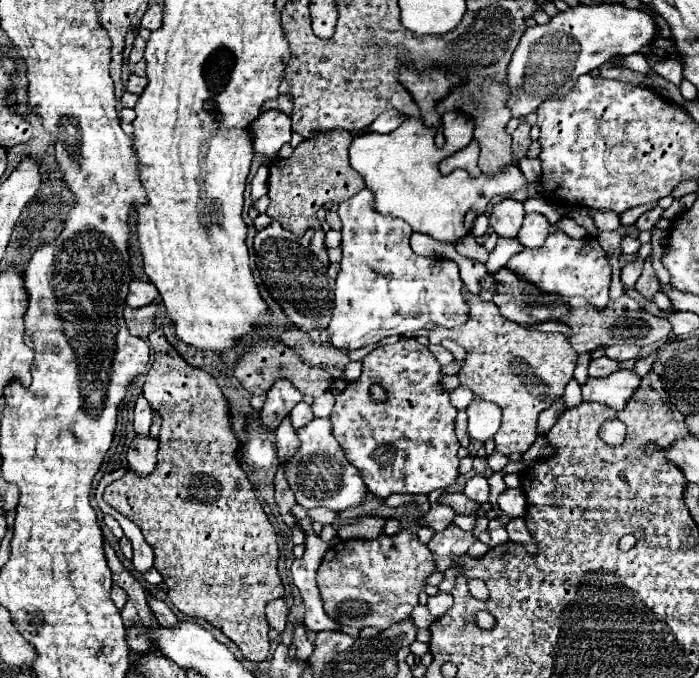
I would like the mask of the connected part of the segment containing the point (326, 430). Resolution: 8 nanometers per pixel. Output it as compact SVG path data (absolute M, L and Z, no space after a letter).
M313 420L305 428L297 430L297 434L301 440L299 452L285 468L287 482L297 502L305 508L323 506L329 510L347 510L359 506L367 496L367 488L359 476L359 470L345 460L343 450L331 432L331 420Z

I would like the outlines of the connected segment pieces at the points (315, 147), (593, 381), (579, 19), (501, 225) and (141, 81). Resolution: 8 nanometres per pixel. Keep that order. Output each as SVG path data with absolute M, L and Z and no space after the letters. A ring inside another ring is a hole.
M343 128L327 130L317 134L315 138L303 140L293 150L291 158L275 158L269 166L271 204L267 208L267 216L277 220L285 230L293 232L295 236L303 236L303 230L307 230L309 226L315 228L315 236L311 238L311 250L323 262L323 266L329 266L329 258L325 250L325 232L321 230L321 222L317 220L315 212L327 202L339 204L365 188L363 178L349 166L351 140L351 132Z
M625 368L607 378L589 378L589 382L581 386L583 400L622 410L633 396L635 388L639 388L639 382L641 378L633 370Z
M621 4L575 6L557 12L549 24L527 28L509 64L511 100L507 102L513 118L525 118L539 104L553 98L563 98L579 76L597 70L613 56L641 52L655 36L655 24L643 10L631 10Z
M507 198L493 206L489 214L489 224L497 236L515 238L519 232L519 224L523 224L523 218L525 218L523 204Z
M131 74L129 76L129 84L127 84L127 90L131 92L131 94L141 94L143 90L145 90L145 86L147 86L147 78L141 78L141 76L137 76L137 74Z

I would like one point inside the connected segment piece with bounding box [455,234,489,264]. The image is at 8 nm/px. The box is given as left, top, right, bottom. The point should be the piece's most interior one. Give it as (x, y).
(468, 247)

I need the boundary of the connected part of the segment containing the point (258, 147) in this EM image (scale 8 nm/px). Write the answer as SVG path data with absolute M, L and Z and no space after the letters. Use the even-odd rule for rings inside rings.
M267 110L251 126L253 150L267 158L275 158L285 142L291 140L291 120L281 110Z

